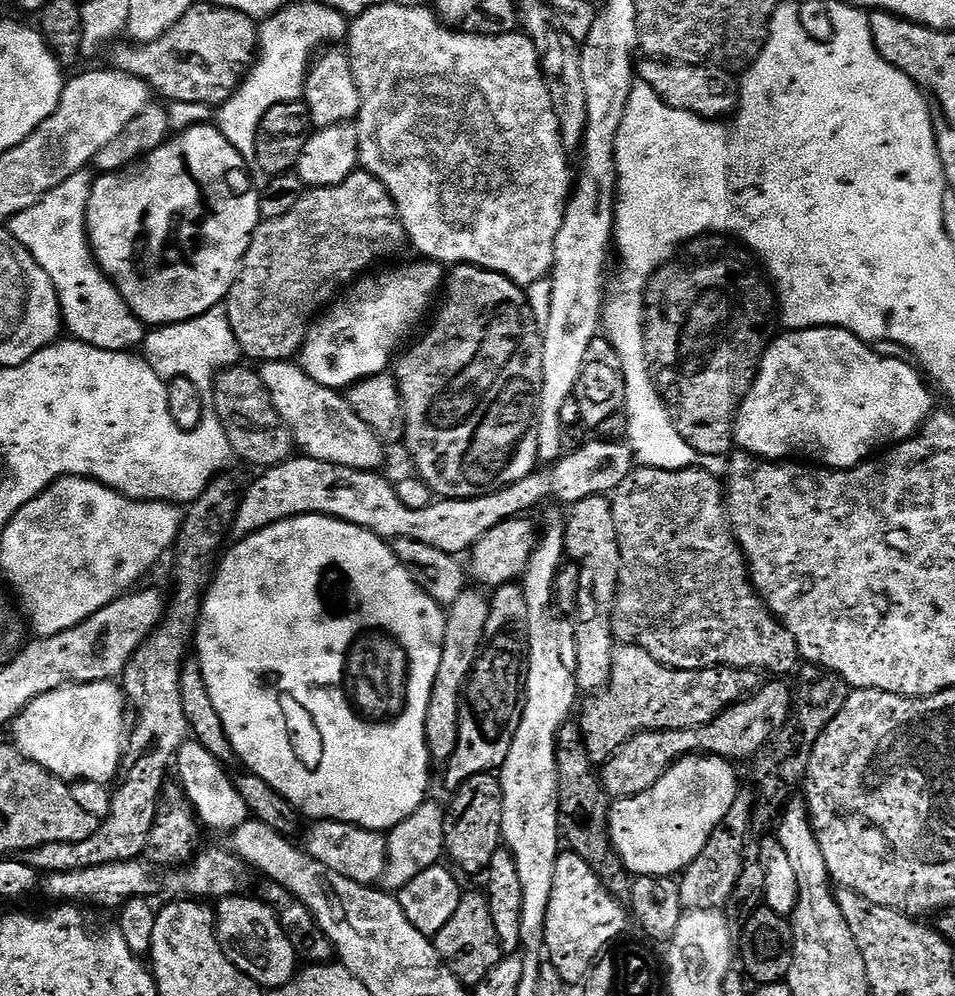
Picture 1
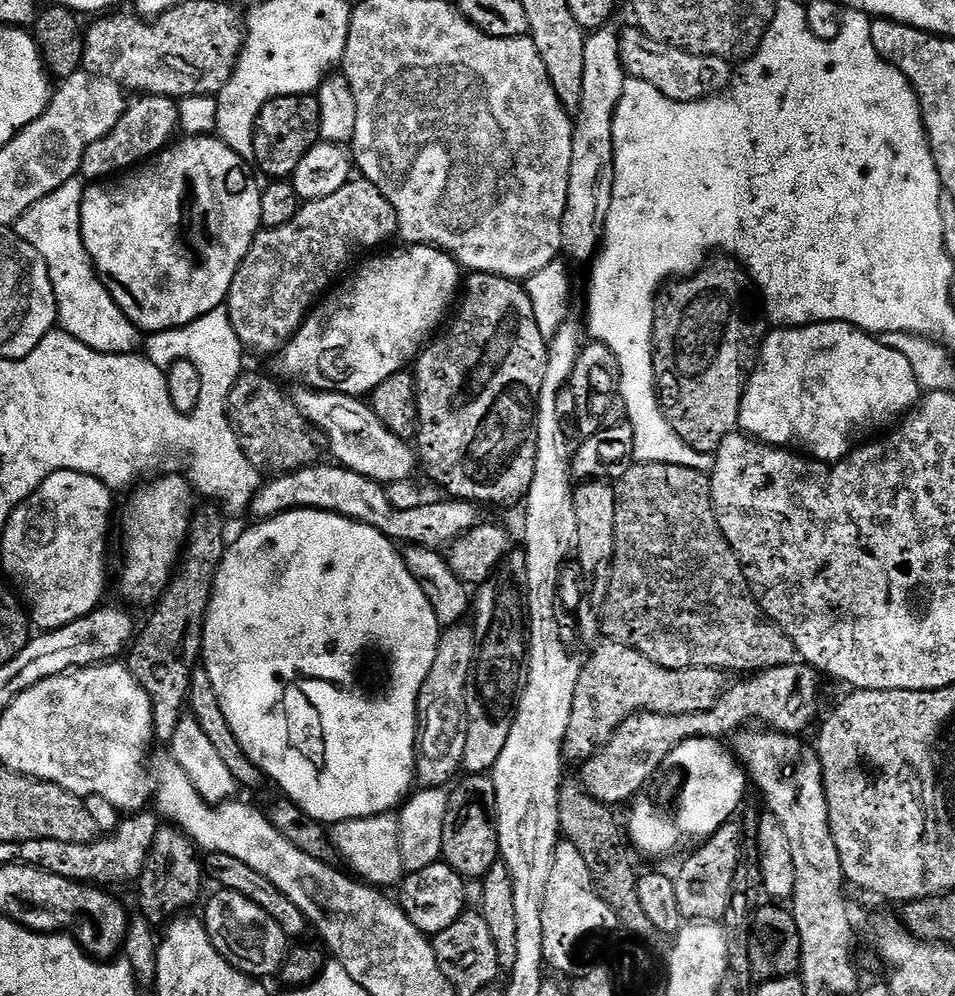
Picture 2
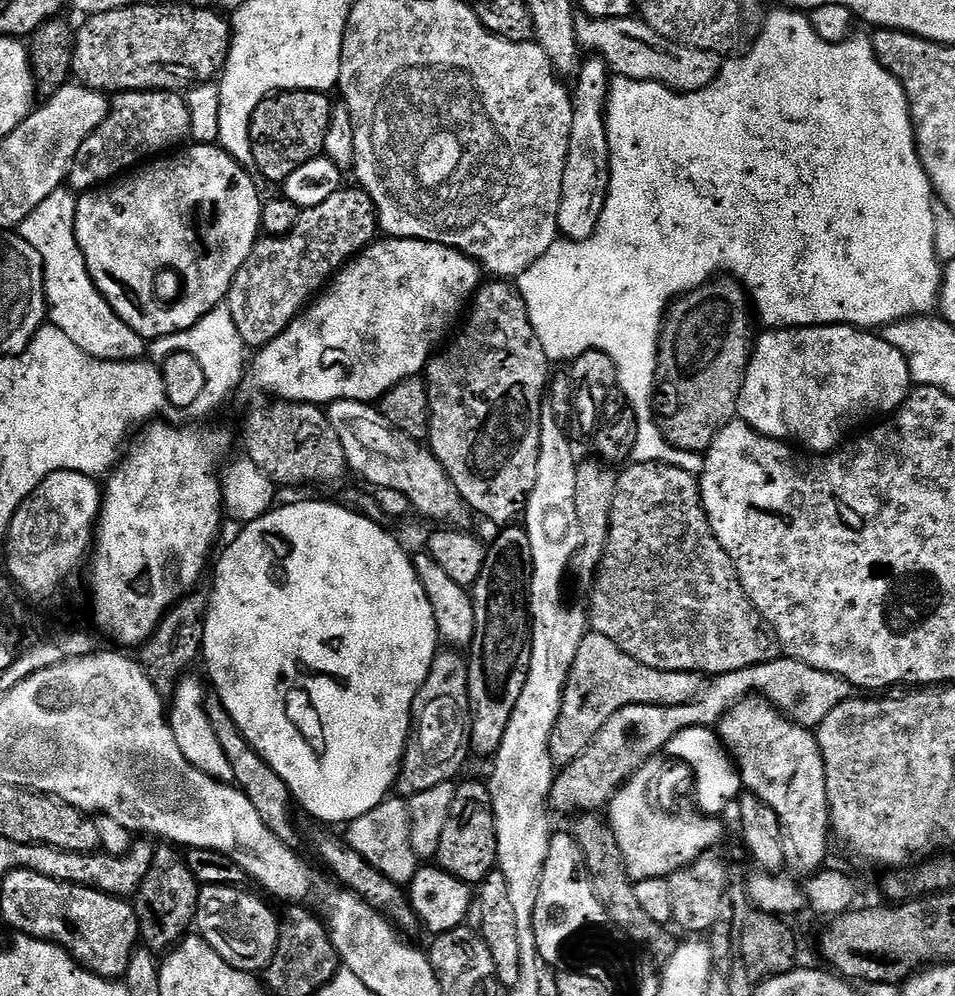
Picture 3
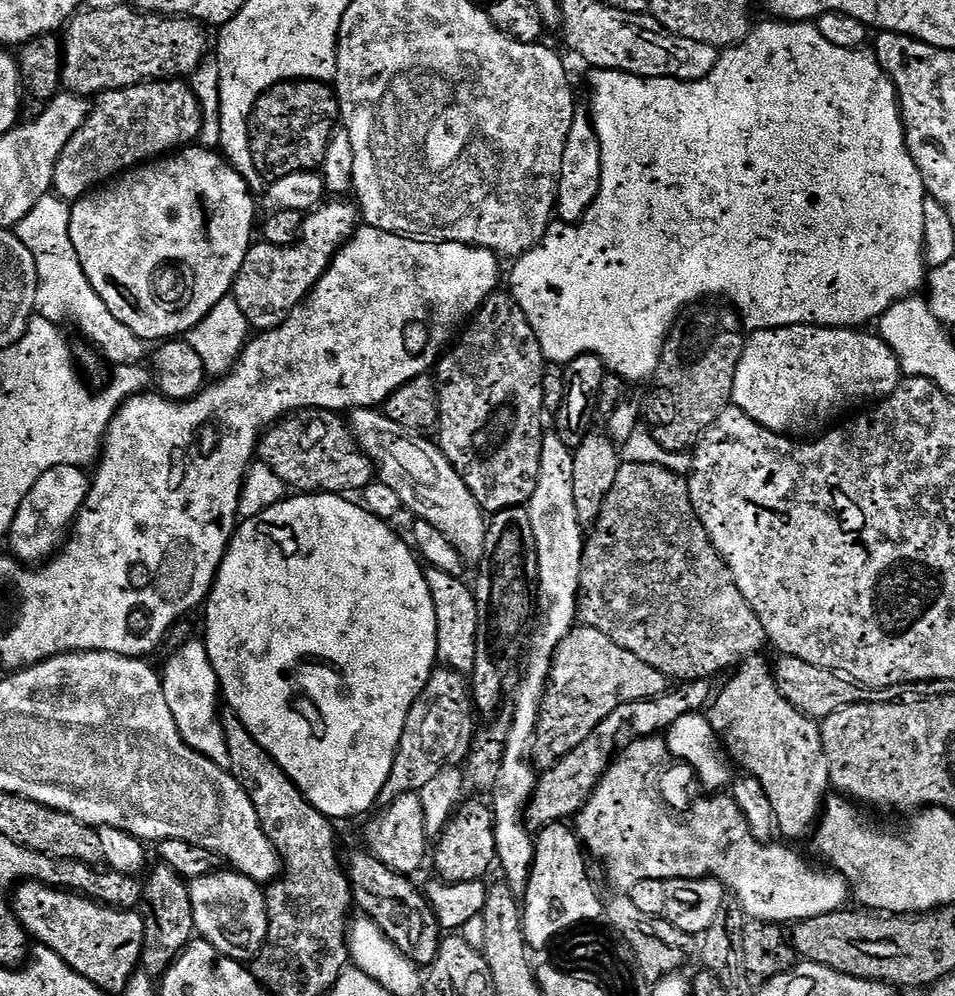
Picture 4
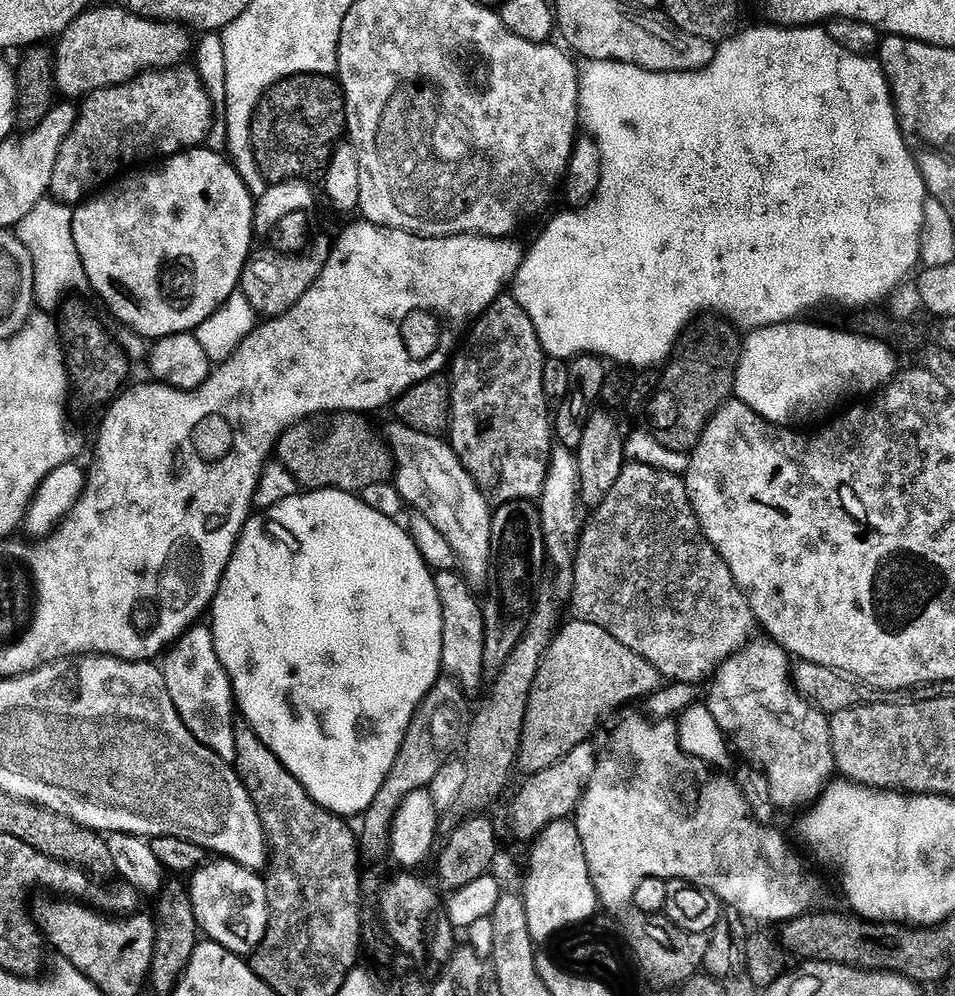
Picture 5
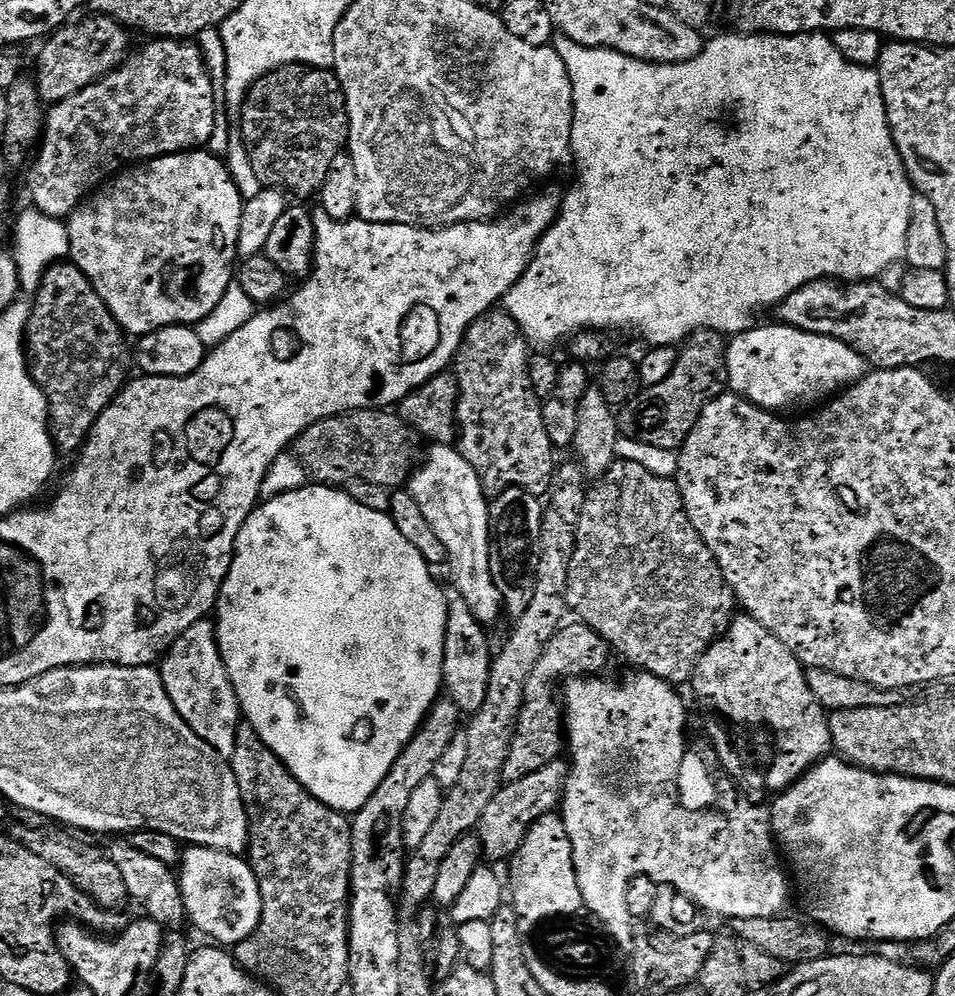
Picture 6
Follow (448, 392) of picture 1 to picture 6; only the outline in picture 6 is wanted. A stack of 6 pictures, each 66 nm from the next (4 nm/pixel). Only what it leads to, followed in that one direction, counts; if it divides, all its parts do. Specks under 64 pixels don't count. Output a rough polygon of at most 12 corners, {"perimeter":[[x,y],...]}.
{"perimeter":[[503,310],[456,352],[458,450],[485,493],[543,497],[554,449]]}

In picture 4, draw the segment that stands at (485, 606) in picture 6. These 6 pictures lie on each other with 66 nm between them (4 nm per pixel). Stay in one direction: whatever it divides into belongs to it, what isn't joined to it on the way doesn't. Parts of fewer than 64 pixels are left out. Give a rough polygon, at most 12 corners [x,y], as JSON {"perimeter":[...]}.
{"perimeter":[[383,411],[350,427],[403,507],[483,560],[486,513],[439,443]]}

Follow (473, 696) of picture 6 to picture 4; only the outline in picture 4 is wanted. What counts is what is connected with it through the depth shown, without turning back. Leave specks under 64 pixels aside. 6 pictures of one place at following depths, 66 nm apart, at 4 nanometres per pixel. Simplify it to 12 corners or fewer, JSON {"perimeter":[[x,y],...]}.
{"perimeter":[[428,568],[436,658],[471,674],[478,658],[476,593]]}

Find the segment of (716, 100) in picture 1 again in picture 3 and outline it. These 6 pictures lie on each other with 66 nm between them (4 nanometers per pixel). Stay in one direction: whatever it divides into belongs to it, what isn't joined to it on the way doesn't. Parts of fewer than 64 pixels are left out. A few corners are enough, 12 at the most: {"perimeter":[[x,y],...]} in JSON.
{"perimeter":[[581,15],[581,49],[617,77],[697,92],[717,52],[659,36],[645,20]]}

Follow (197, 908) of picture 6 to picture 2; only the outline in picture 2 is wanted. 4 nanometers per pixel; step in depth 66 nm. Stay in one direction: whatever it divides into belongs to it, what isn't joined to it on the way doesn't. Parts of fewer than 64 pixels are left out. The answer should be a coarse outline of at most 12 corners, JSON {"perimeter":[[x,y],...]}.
{"perimeter":[[216,890],[202,919],[218,954],[275,977],[290,948],[250,898]]}

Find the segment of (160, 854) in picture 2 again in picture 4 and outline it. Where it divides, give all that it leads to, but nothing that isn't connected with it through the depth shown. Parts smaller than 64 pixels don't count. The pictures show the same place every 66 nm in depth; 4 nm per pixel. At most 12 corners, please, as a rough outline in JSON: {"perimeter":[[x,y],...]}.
{"perimeter":[[145,881],[141,967],[164,977],[196,934],[189,883]]}

